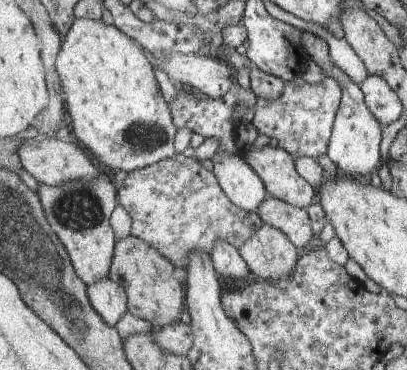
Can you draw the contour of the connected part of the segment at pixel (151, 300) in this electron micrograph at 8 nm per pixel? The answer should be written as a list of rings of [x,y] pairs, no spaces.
[[[133,235],[118,240],[109,277],[127,290],[129,311],[144,322],[151,322],[155,328],[172,326],[180,322],[186,302],[184,277],[176,265],[152,245]]]

